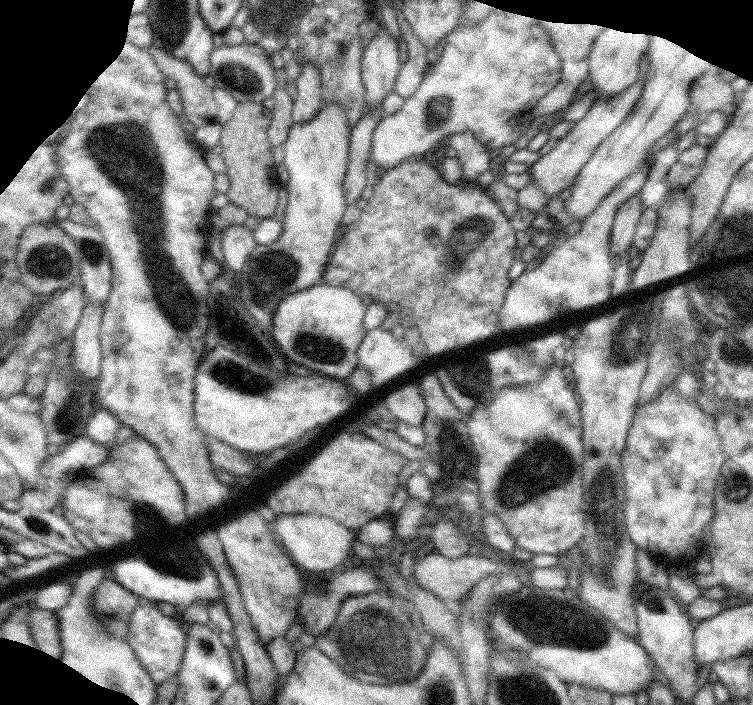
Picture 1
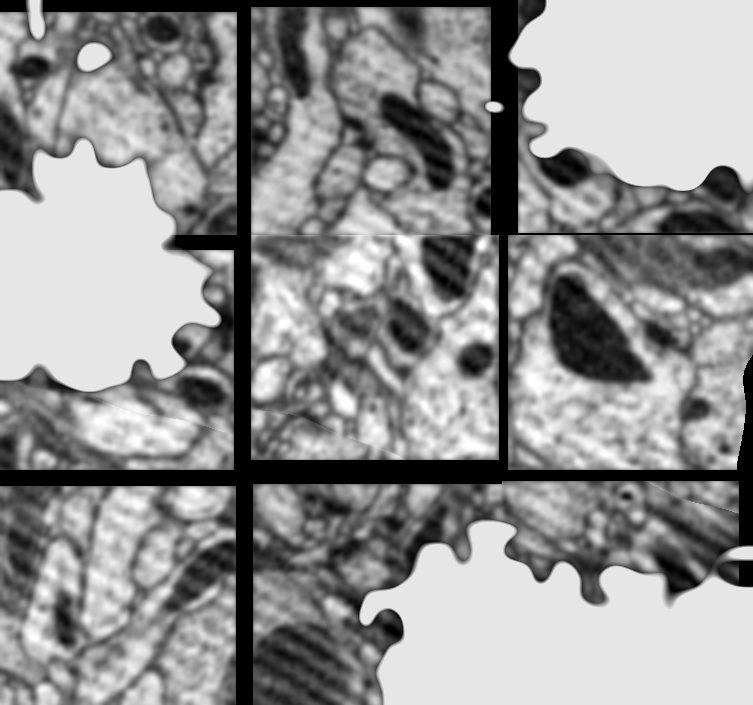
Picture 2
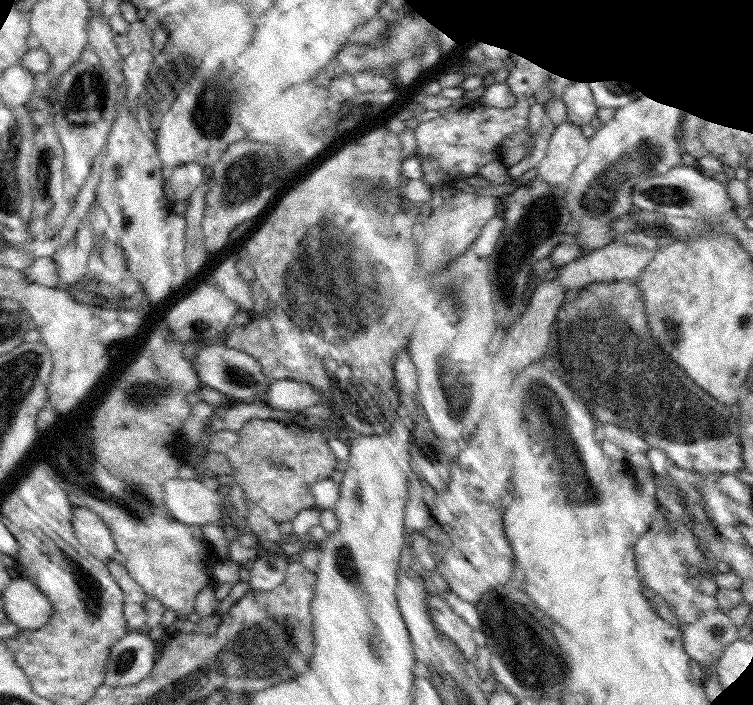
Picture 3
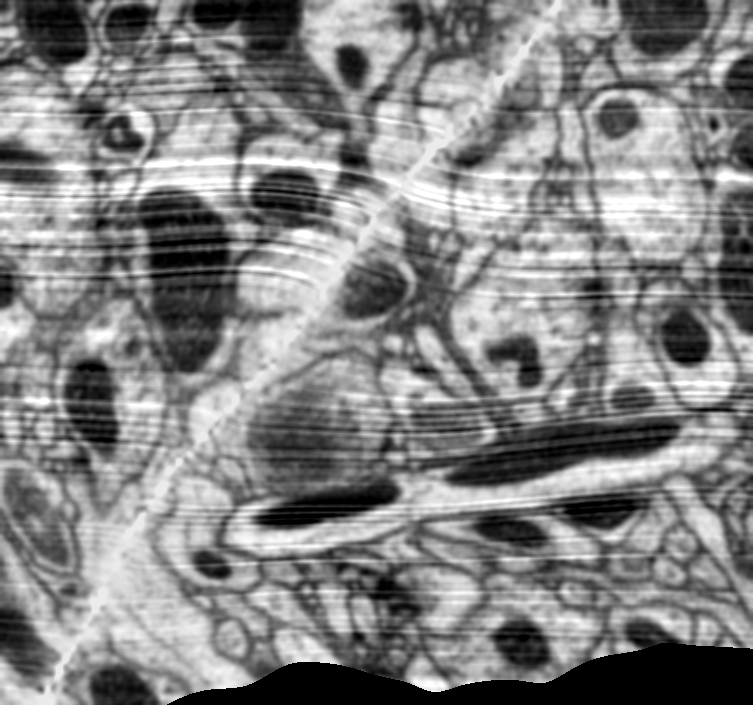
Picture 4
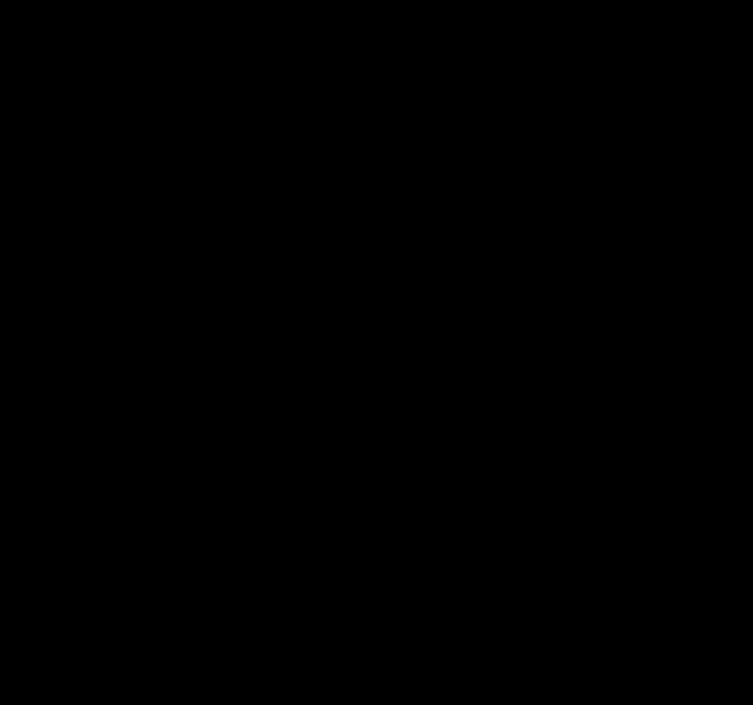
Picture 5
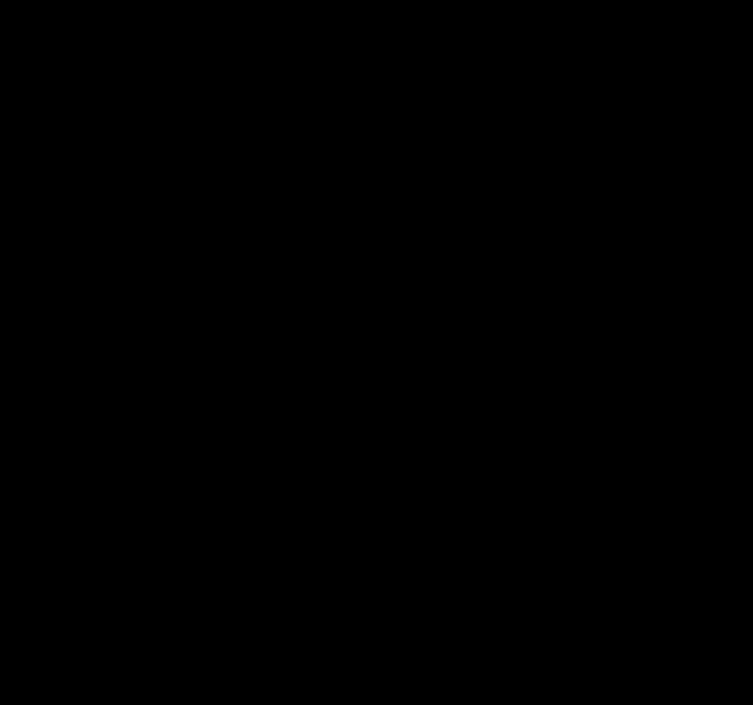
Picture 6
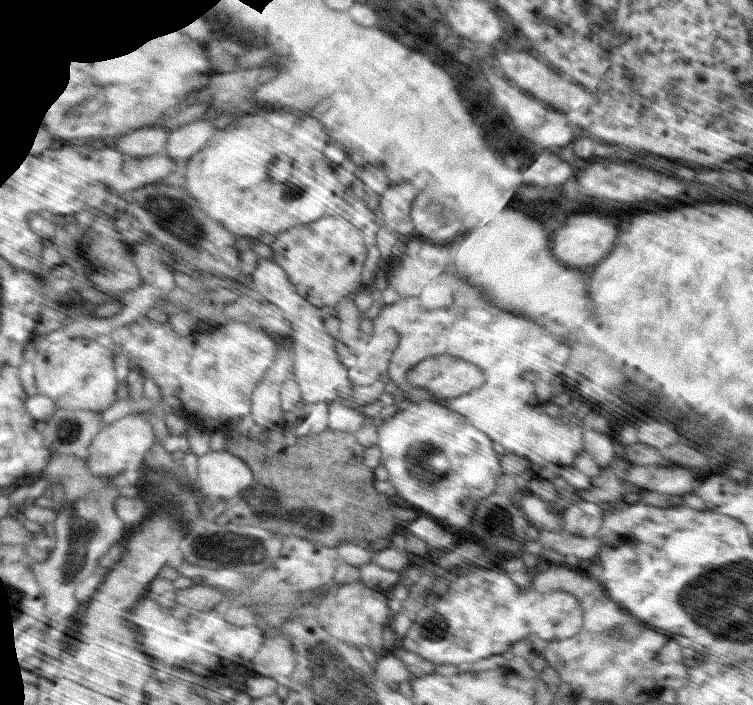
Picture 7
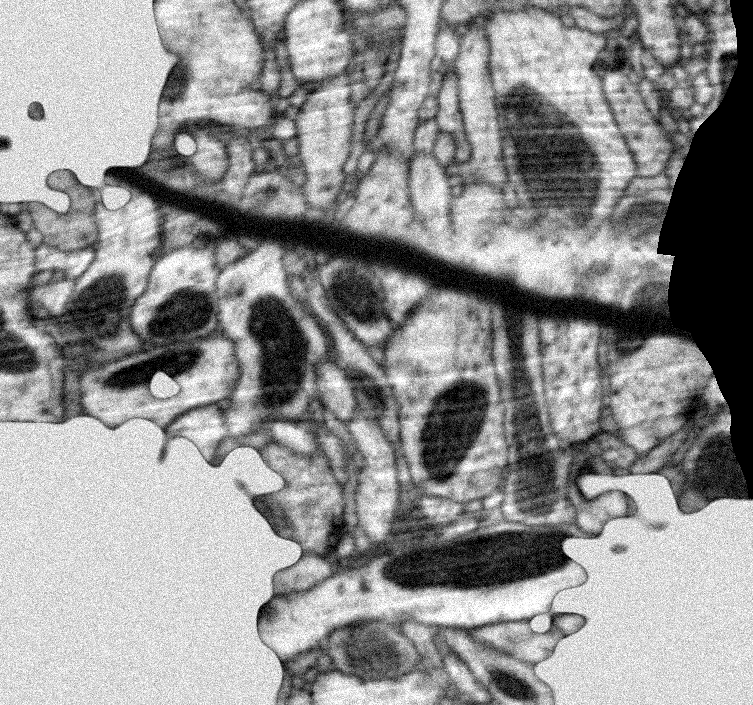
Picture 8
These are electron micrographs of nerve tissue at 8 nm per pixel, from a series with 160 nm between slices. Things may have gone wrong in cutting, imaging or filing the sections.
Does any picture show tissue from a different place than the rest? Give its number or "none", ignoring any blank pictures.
7

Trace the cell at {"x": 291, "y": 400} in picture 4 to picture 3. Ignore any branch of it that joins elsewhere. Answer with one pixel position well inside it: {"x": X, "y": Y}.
{"x": 283, "y": 456}

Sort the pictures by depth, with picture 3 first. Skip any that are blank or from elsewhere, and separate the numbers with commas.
3, 2, 1, 8, 4

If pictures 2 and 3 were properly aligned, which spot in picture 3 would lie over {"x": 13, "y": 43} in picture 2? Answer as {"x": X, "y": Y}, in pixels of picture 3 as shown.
{"x": 626, "y": 165}

